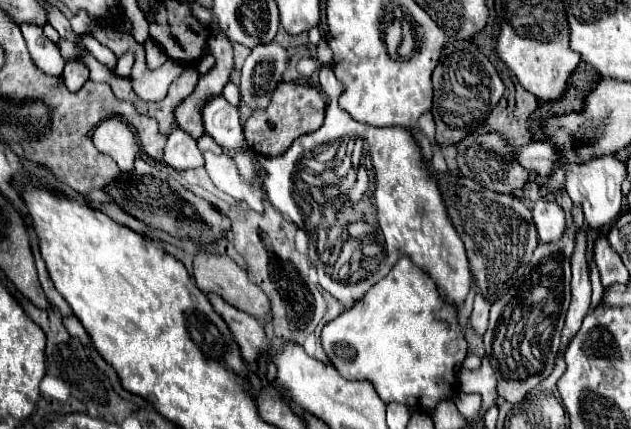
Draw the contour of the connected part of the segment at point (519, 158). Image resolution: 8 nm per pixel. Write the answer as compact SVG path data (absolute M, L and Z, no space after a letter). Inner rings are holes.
M527 143L527 147L517 147L513 159L527 169L529 175L551 175L559 161L559 155L549 147L549 143Z

